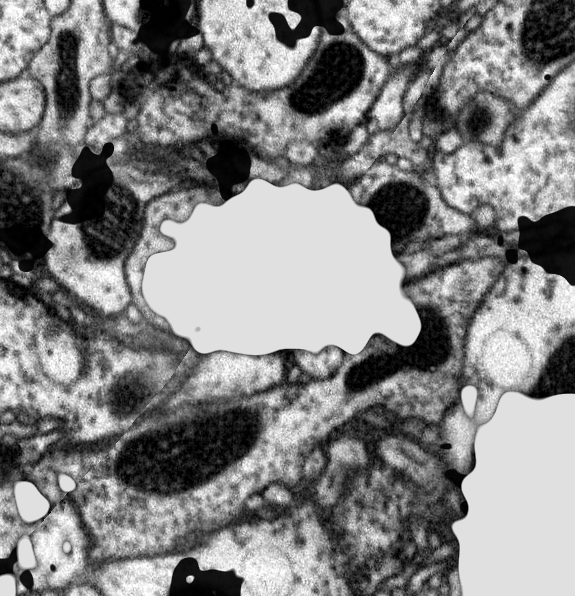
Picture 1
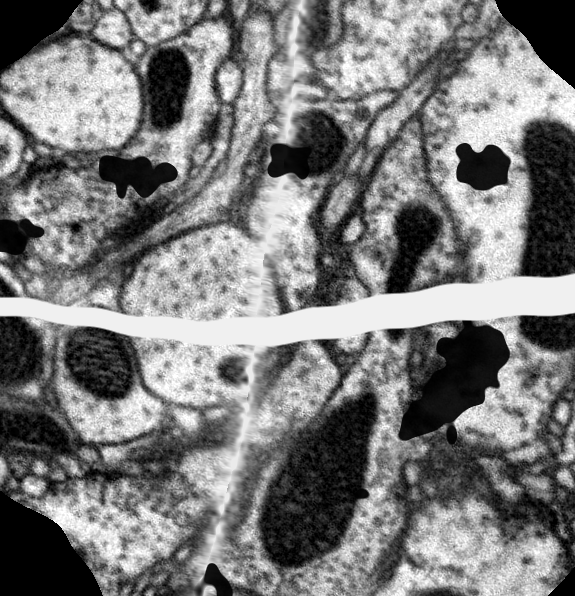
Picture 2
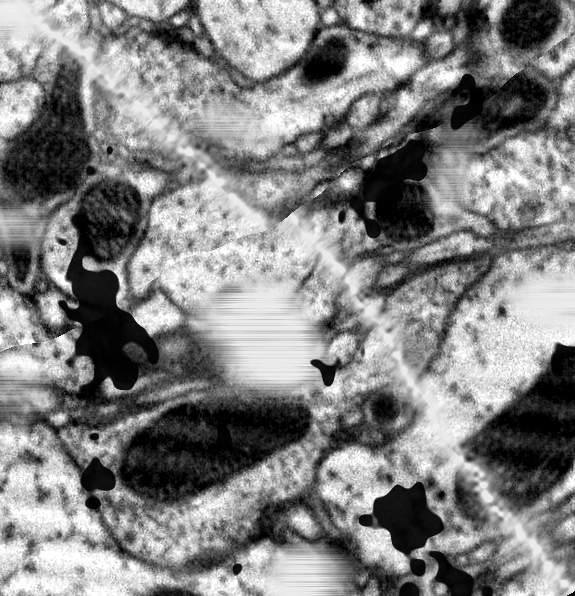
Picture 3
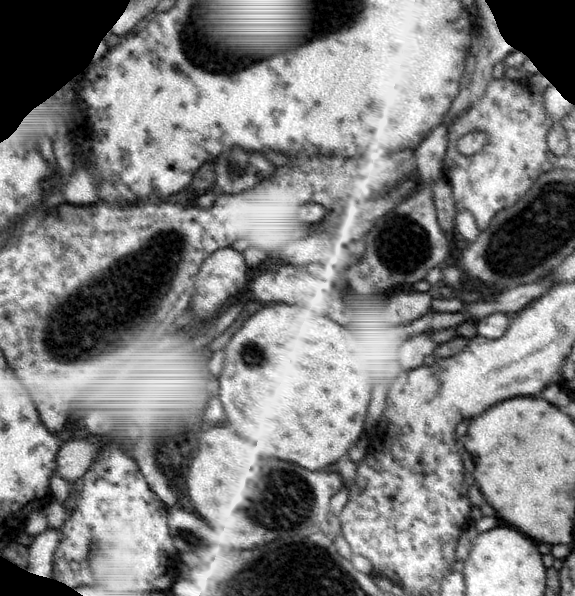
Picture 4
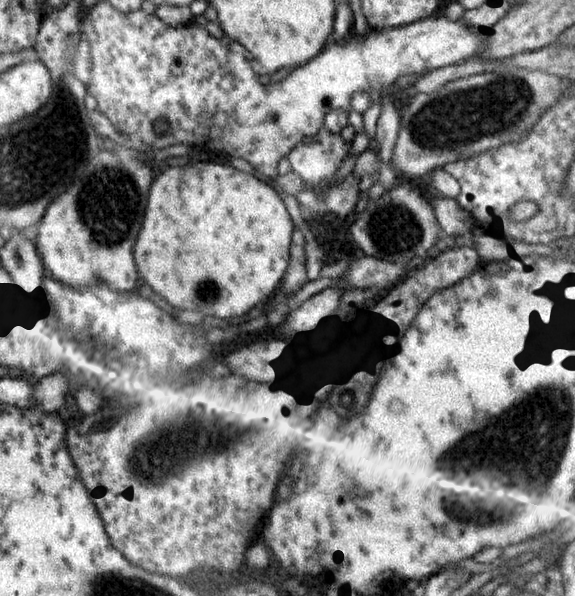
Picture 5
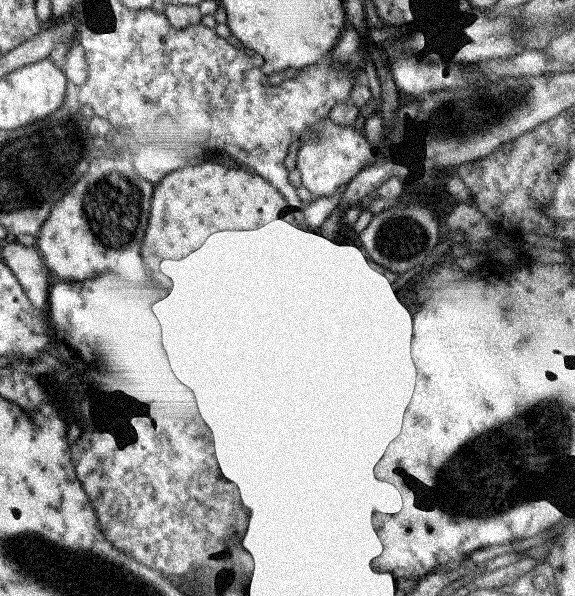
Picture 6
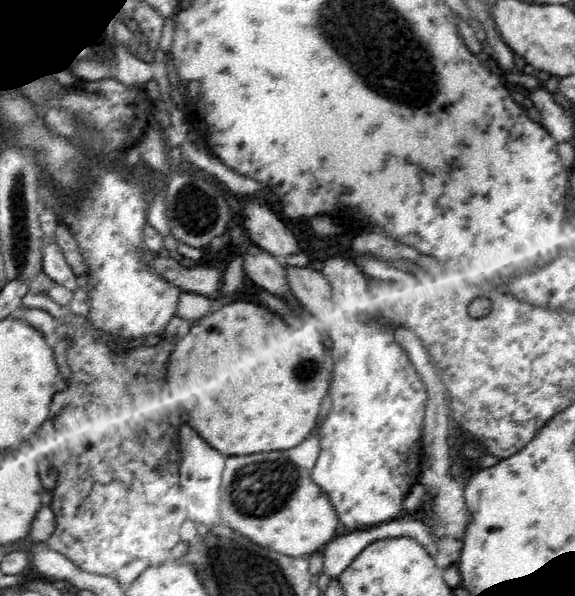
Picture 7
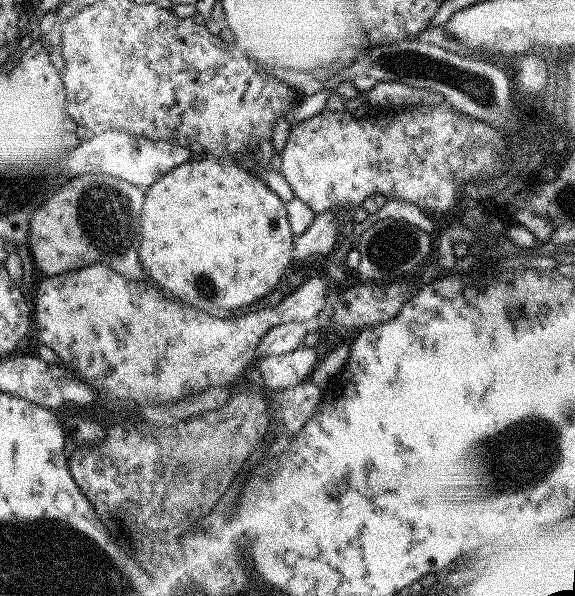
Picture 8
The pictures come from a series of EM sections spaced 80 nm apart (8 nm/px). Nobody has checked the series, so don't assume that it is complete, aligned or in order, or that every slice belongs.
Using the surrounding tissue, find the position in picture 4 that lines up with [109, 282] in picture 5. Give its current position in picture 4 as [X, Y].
[212, 447]

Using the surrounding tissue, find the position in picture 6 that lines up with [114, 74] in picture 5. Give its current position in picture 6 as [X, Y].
[120, 77]

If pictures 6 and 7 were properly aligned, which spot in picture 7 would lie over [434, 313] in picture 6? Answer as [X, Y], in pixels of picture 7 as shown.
[253, 156]

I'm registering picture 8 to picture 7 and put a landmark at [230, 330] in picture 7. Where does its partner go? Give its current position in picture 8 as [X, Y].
[269, 245]

